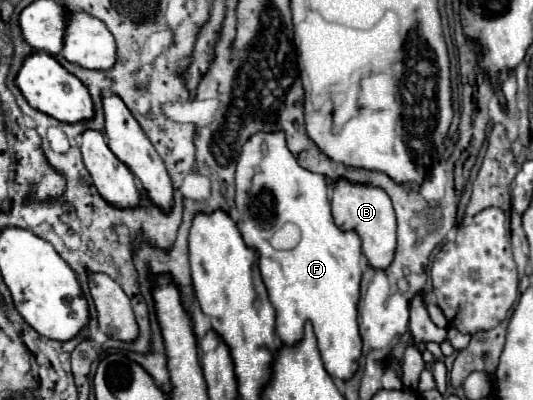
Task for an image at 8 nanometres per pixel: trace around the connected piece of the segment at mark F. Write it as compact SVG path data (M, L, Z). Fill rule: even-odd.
M258 132L246 142L236 166L236 210L238 230L246 246L258 252L258 268L268 298L276 308L276 334L282 344L298 344L304 336L304 322L310 320L326 372L350 380L362 354L358 300L363 253L358 234L342 232L332 220L326 178L298 166L296 158L286 150L282 132ZM286 222L300 228L302 240L294 250L274 250L268 238Z

